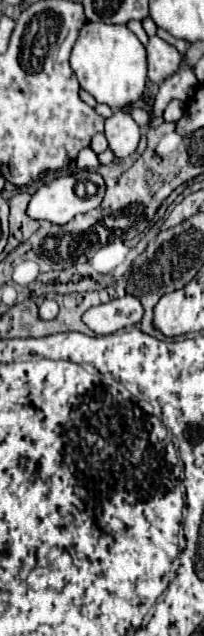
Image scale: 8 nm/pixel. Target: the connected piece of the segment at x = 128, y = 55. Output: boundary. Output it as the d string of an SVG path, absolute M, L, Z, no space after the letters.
M84 23L70 55L70 67L84 91L94 95L98 103L120 109L138 101L146 85L146 49L126 25Z

